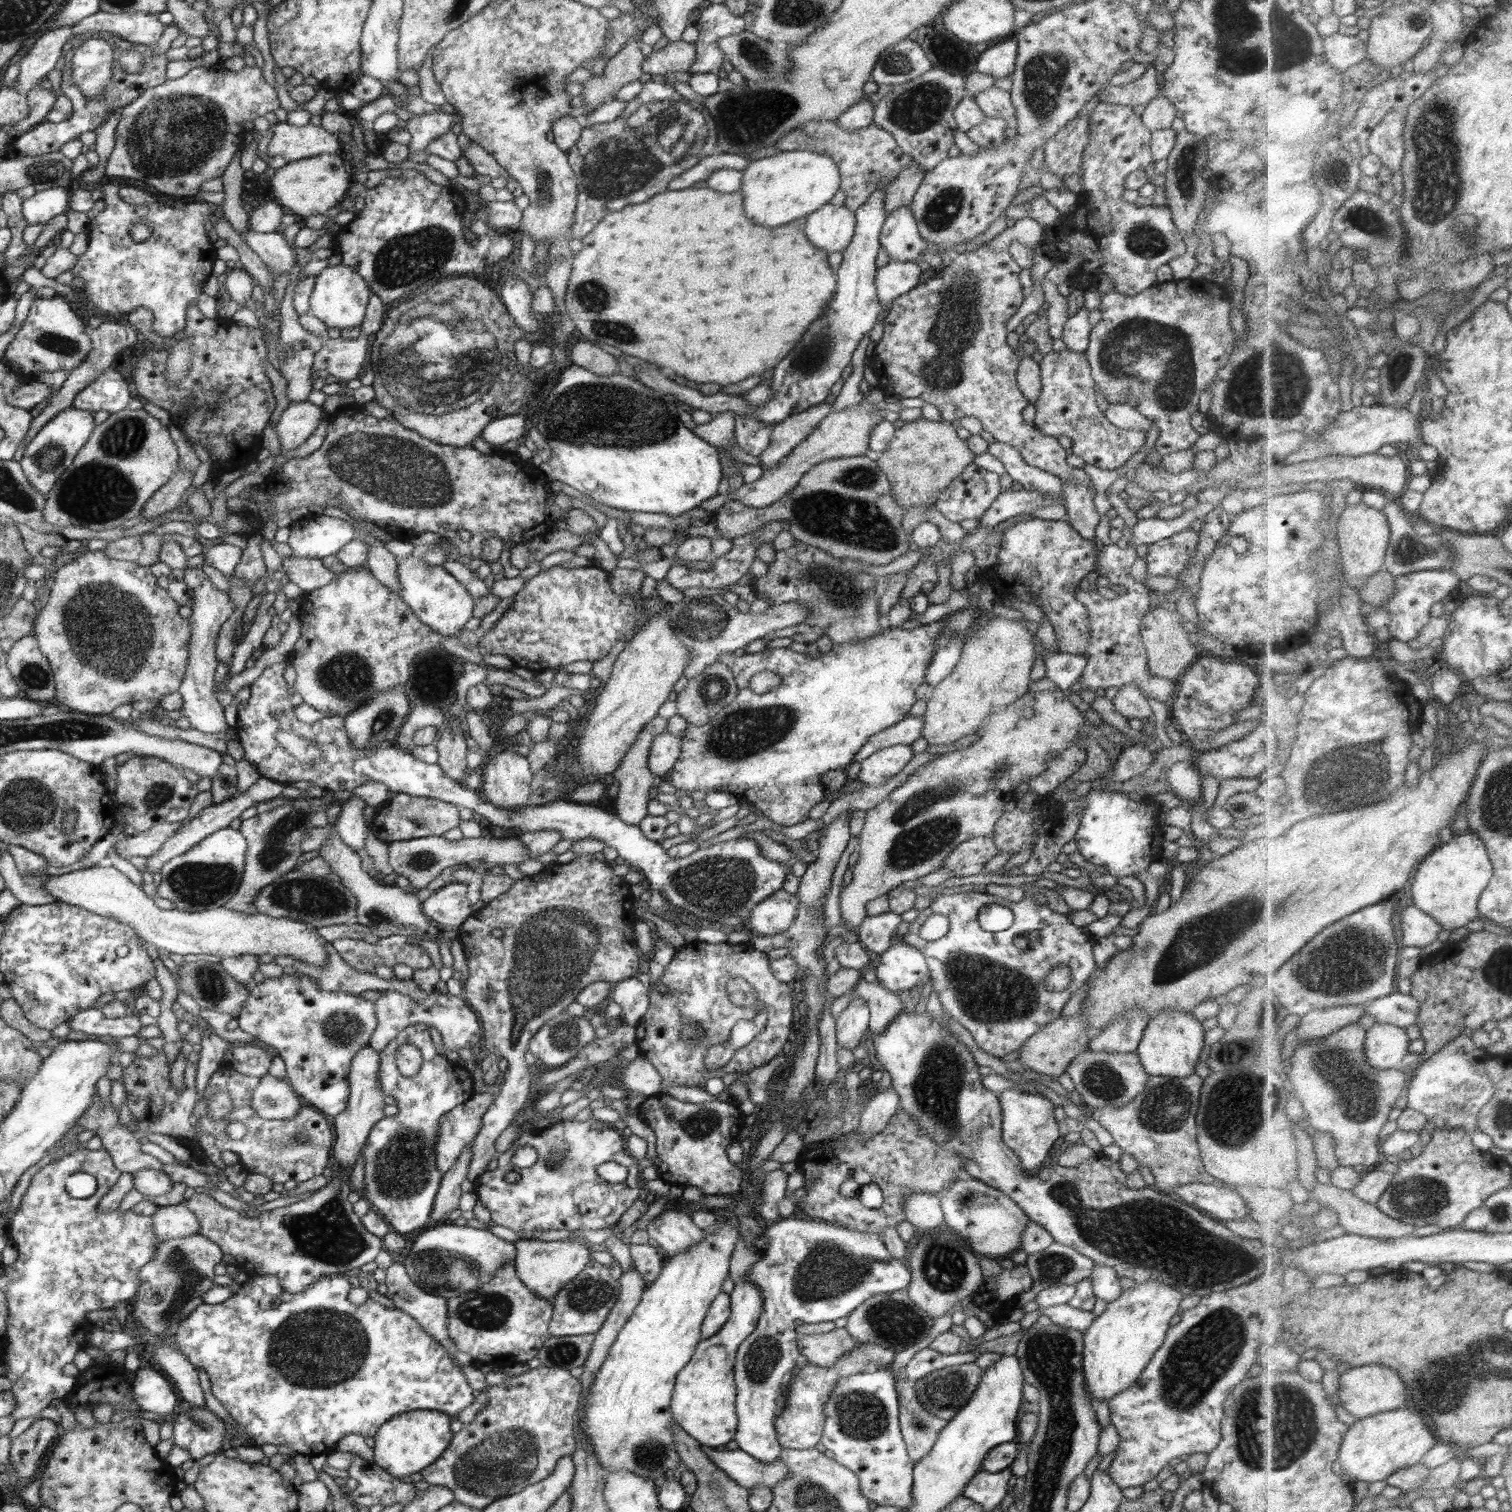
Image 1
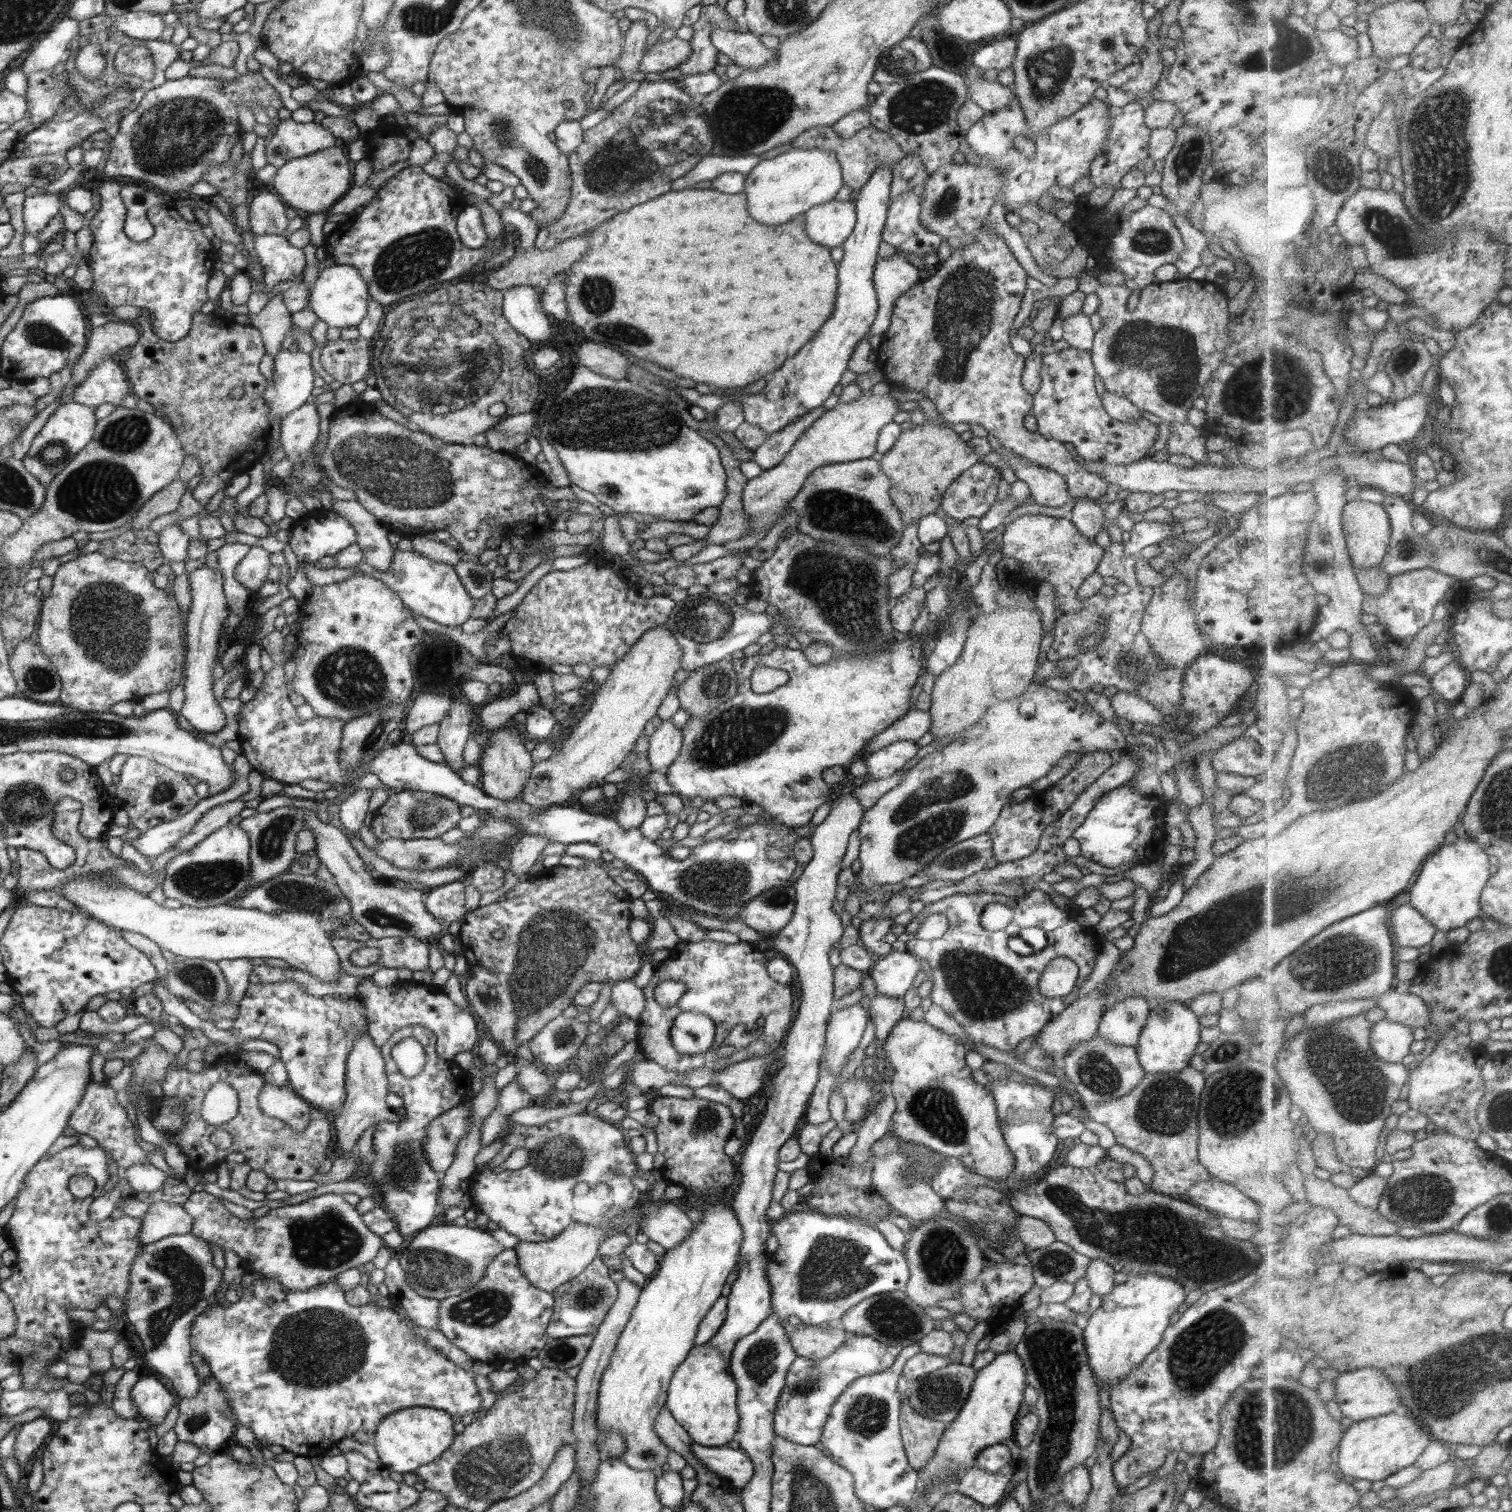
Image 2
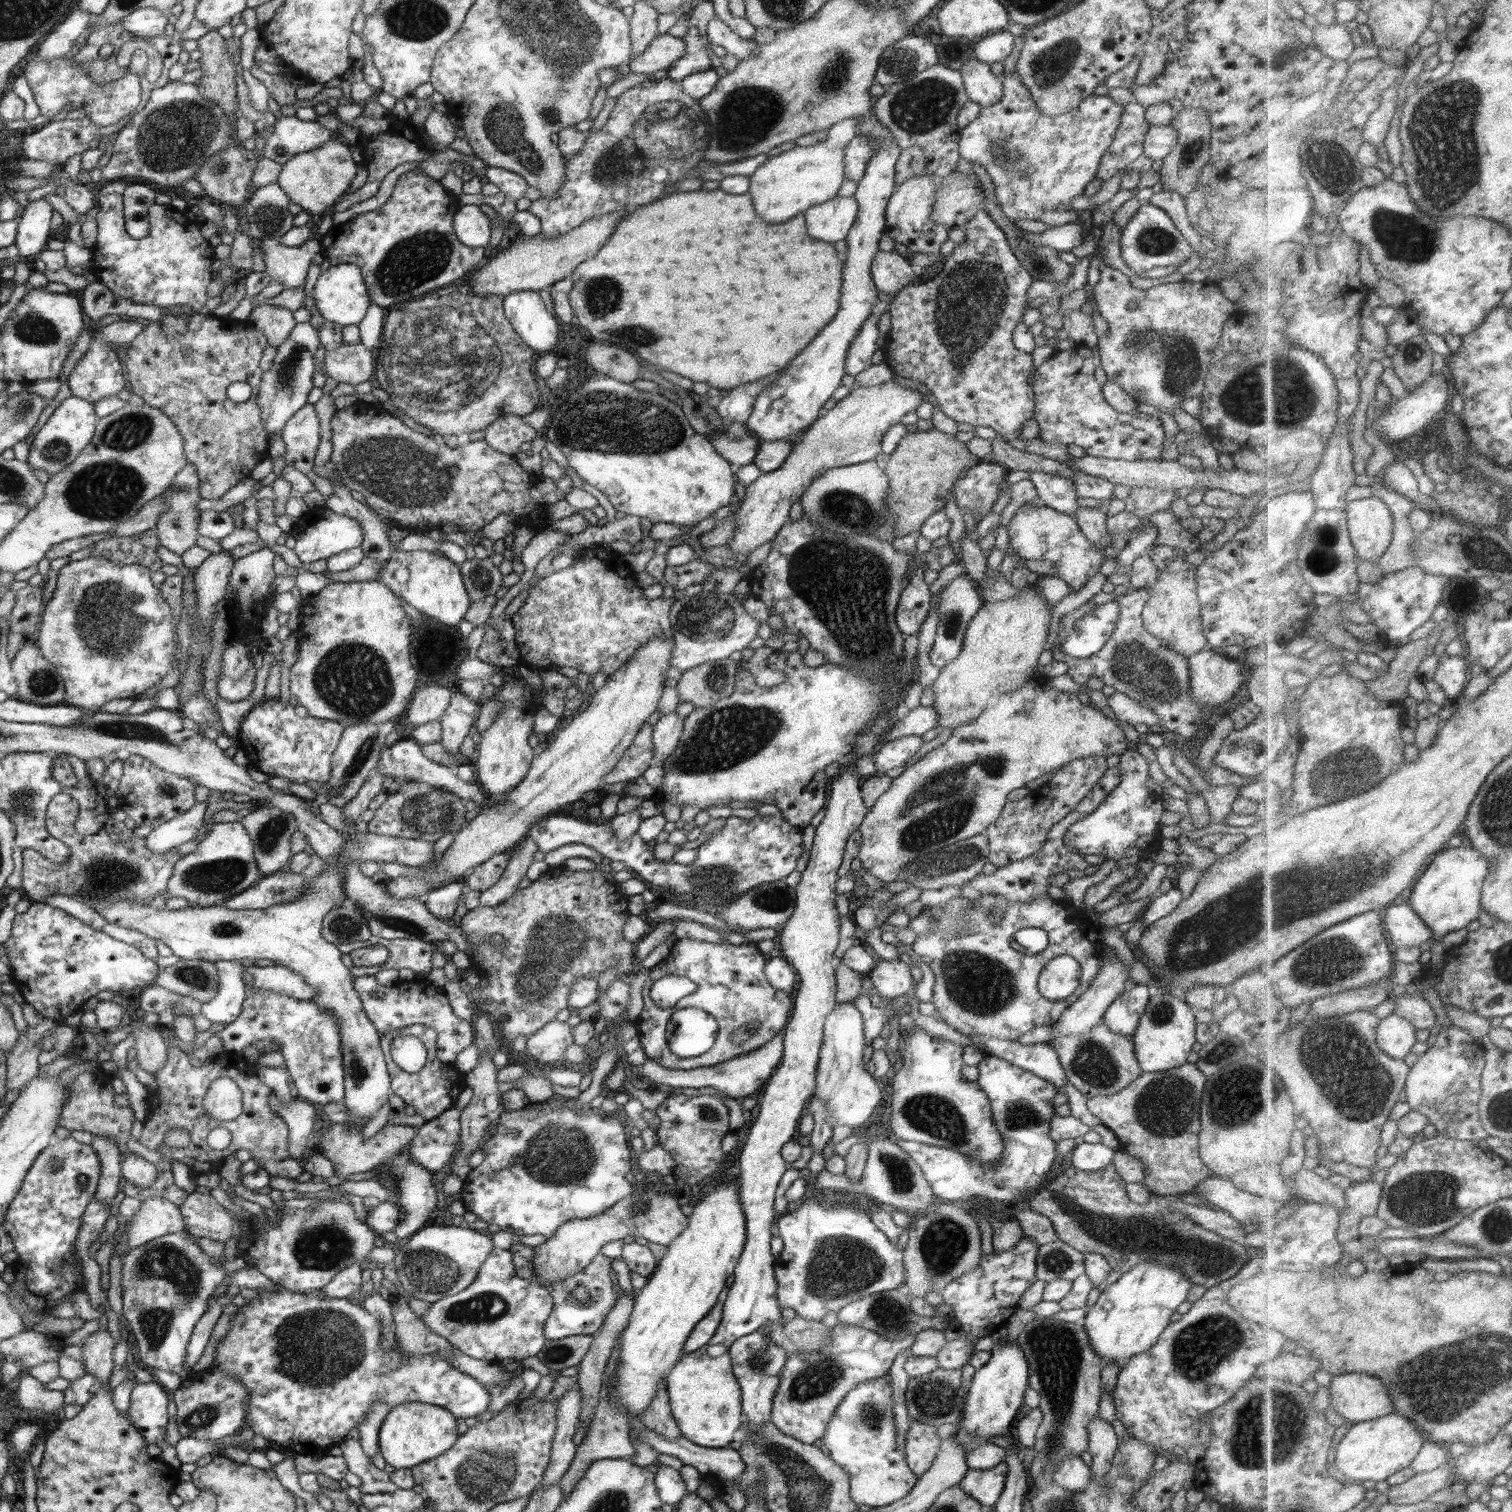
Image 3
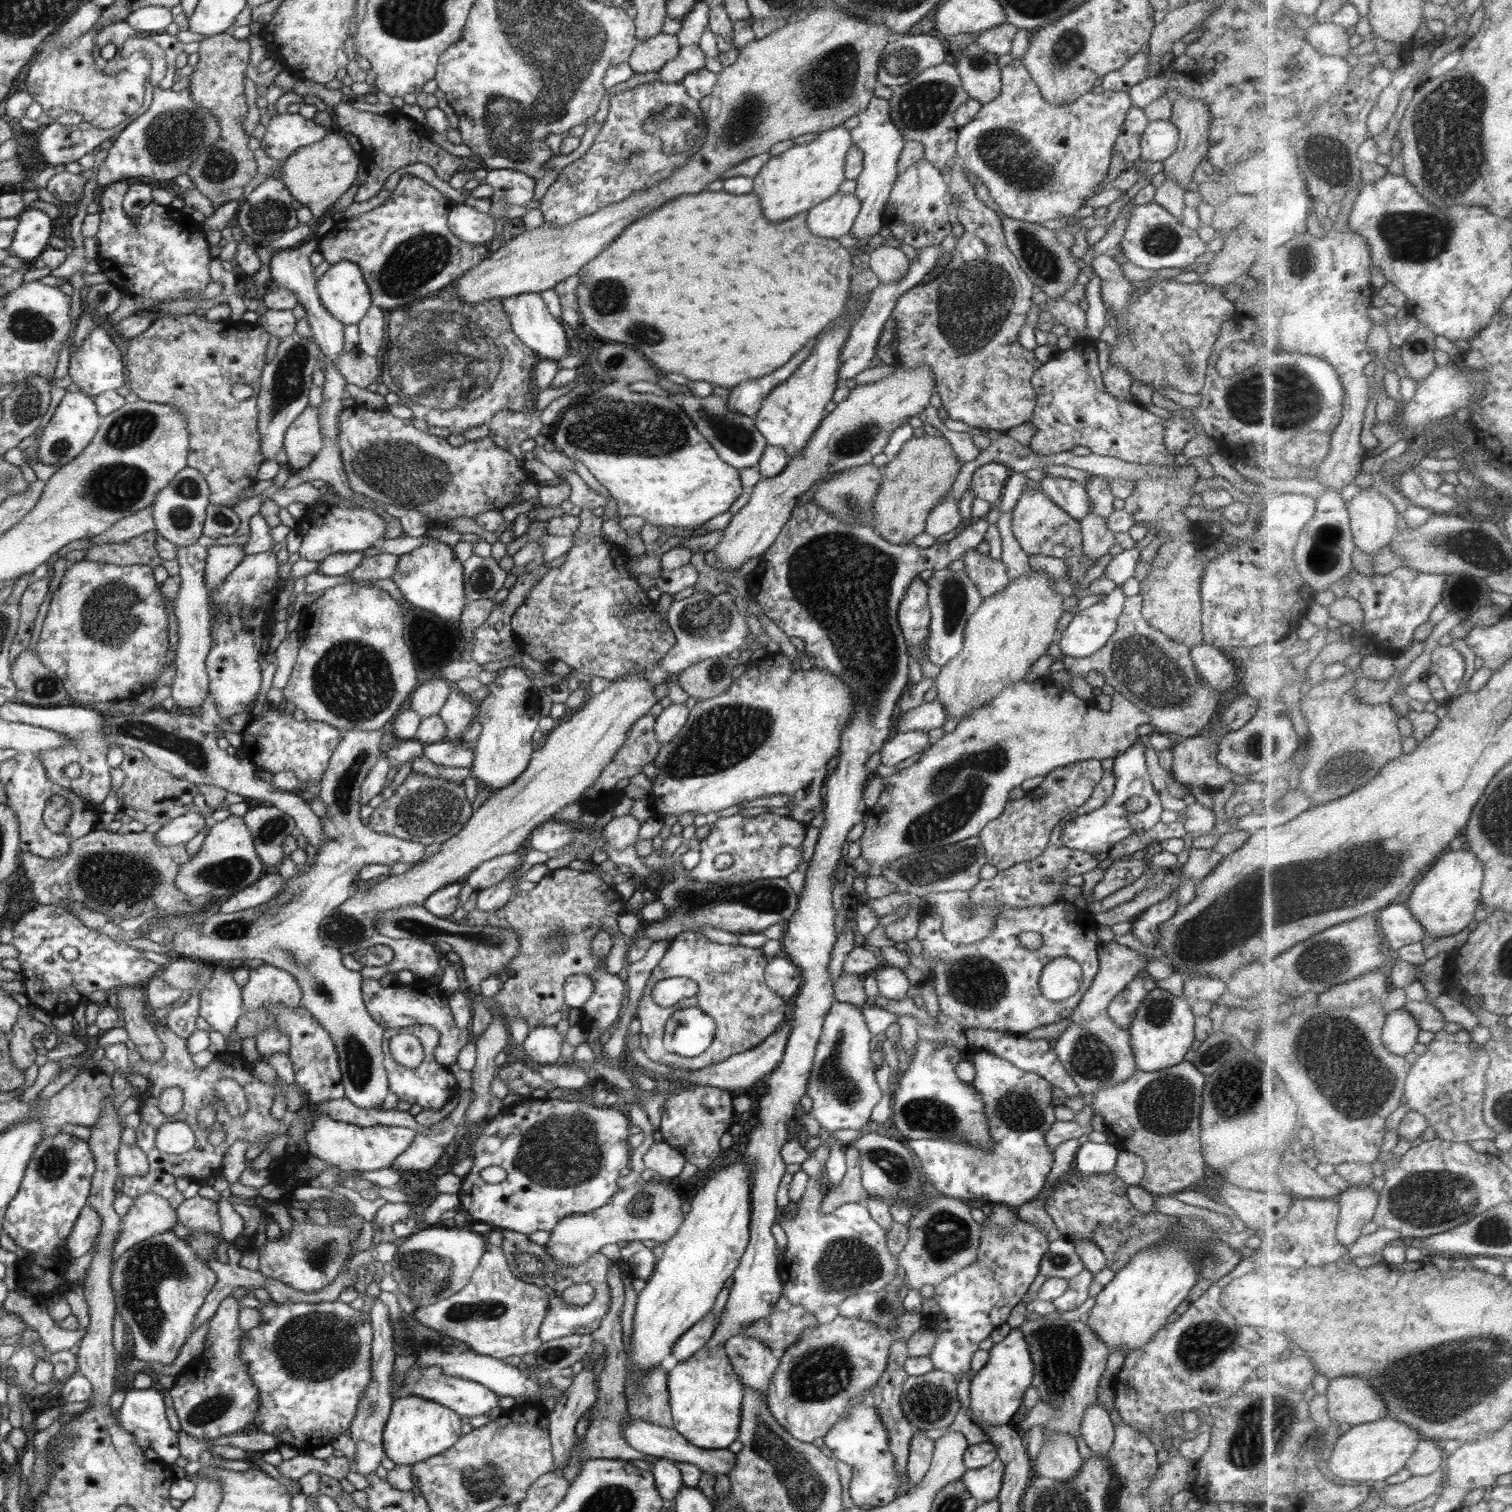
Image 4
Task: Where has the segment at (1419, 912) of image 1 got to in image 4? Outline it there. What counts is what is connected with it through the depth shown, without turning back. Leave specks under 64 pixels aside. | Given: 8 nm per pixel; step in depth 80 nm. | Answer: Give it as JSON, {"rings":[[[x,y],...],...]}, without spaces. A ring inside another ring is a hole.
{"rings":[[[1408,902],[1390,906],[1379,913],[1380,924],[1384,938],[1395,950],[1400,950],[1408,944],[1422,942],[1428,936],[1427,928],[1410,910]]]}

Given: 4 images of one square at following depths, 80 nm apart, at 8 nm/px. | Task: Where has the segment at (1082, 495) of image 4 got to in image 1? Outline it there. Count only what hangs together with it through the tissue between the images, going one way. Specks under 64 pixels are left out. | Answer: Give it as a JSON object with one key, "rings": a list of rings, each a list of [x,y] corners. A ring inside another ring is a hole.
{"rings":[[[995,440],[989,443],[987,452],[1003,462],[1006,474],[1010,474],[1012,480],[1021,484],[1024,489],[1063,498],[1062,479],[1028,464],[1014,446]]]}

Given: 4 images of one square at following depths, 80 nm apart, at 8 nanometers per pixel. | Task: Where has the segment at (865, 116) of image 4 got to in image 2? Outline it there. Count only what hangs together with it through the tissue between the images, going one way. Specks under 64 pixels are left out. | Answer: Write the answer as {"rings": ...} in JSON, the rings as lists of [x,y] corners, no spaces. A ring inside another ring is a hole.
{"rings":[[[881,166],[872,173],[857,194],[854,202],[857,221],[851,235],[841,246],[844,255],[838,263],[838,288],[832,316],[820,326],[812,340],[808,340],[804,348],[798,350],[798,354],[788,358],[773,372],[774,378],[768,380],[762,392],[740,398],[745,422],[762,429],[767,436],[804,418],[804,414],[822,407],[842,380],[842,374],[848,369],[856,345],[869,334],[879,308],[873,273],[879,259],[878,246],[882,242],[881,234],[891,202],[891,182],[892,168]]]}

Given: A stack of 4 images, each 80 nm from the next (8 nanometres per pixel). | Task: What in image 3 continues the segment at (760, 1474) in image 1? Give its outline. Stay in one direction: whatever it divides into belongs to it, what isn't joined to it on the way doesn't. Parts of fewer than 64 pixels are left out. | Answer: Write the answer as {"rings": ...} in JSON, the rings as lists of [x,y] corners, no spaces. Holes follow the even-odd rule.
{"rings":[[[641,1427],[641,1434],[637,1439],[650,1443],[659,1453],[680,1458],[684,1464],[699,1470],[702,1476],[713,1477],[719,1482],[734,1481],[747,1470],[741,1454],[731,1446],[708,1448],[697,1445],[684,1436],[668,1440],[645,1427]]]}

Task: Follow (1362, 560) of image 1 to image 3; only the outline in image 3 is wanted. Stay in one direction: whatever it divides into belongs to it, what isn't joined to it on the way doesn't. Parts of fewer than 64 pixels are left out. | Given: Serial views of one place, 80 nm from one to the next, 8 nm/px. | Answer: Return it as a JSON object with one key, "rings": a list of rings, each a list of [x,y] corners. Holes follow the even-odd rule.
{"rings":[[[1380,496],[1352,499],[1348,505],[1351,537],[1359,558],[1378,563],[1396,539],[1395,515]]]}

